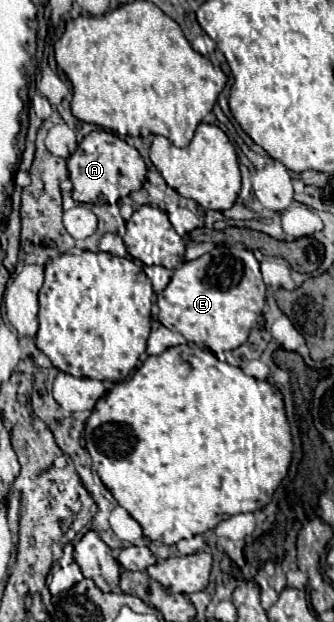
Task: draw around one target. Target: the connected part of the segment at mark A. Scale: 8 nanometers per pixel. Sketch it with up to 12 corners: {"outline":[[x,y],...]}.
{"outline":[[108,131],[66,159],[78,203],[118,203],[146,181],[142,155]]}

